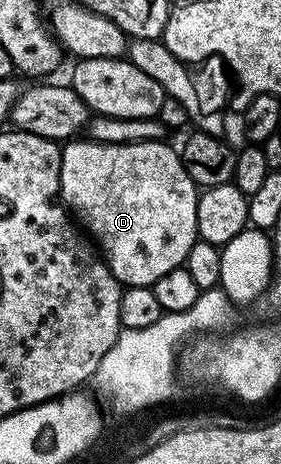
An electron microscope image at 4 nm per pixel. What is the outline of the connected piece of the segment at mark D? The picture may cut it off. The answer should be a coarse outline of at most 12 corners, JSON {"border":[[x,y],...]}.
{"border":[[168,142],[61,147],[62,204],[125,287],[198,242]]}

